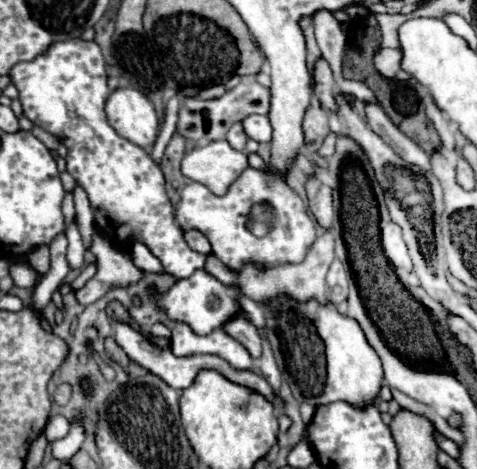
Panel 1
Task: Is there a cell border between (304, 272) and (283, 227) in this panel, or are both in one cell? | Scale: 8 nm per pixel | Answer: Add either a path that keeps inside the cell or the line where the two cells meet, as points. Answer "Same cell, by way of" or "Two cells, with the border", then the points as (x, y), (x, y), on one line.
Two cells, with the border (242, 267), (244, 264), (249, 263), (255, 264), (257, 267), (272, 267), (289, 263), (299, 264), (307, 256), (312, 244), (315, 244), (316, 238)

